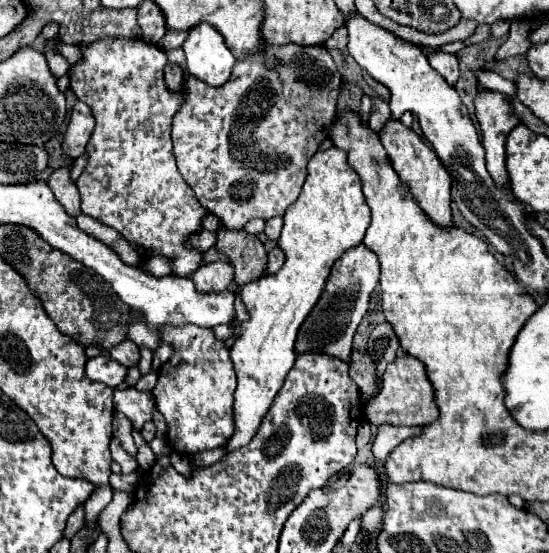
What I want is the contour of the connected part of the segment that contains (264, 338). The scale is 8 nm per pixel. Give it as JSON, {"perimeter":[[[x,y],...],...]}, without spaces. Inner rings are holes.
{"perimeter":[[[342,150],[316,152],[312,156],[312,160],[308,162],[308,176],[306,176],[306,182],[302,186],[298,200],[292,206],[288,206],[288,210],[284,214],[284,228],[282,228],[282,236],[278,238],[278,248],[282,252],[286,252],[284,266],[276,274],[264,276],[252,284],[246,284],[240,290],[242,302],[246,304],[246,308],[250,312],[250,320],[244,322],[244,326],[240,324],[236,328],[238,338],[236,338],[234,346],[230,348],[230,358],[234,362],[234,370],[238,376],[238,388],[234,394],[234,398],[236,398],[236,408],[234,408],[236,432],[228,440],[228,452],[236,450],[240,446],[246,446],[252,440],[252,436],[256,434],[264,414],[268,412],[268,408],[274,402],[274,396],[282,388],[286,374],[290,372],[290,368],[296,362],[294,342],[296,342],[300,324],[306,320],[306,316],[318,302],[318,298],[324,290],[326,278],[330,276],[332,264],[346,252],[346,248],[358,246],[362,242],[368,224],[370,224],[370,208],[364,200],[364,194],[360,188],[360,178],[348,166],[344,152]]]}

